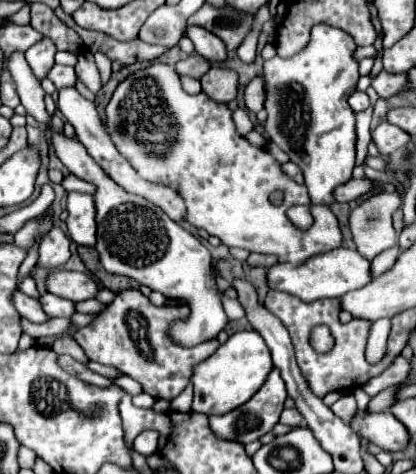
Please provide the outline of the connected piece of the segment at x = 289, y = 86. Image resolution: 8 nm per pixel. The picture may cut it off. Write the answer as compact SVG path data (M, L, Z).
M321 24L311 30L311 44L299 56L265 62L265 108L269 112L265 132L303 170L313 204L331 206L335 202L333 190L351 180L355 168L355 114L347 104L359 80L353 52L351 36Z

